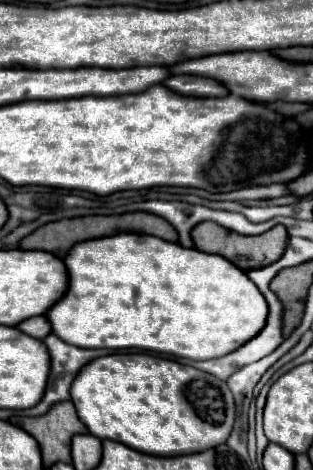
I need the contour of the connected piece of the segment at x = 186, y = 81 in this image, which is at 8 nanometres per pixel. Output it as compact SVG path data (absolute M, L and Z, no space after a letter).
M174 75L164 81L164 85L180 95L190 97L226 97L228 87L216 79L210 77L198 77L198 75Z

